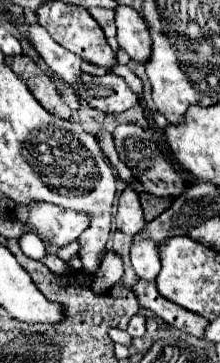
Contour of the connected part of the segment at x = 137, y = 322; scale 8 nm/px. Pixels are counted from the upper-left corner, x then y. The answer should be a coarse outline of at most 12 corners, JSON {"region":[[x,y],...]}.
{"region":[[131,317],[127,333],[131,337],[145,335],[145,317]]}

